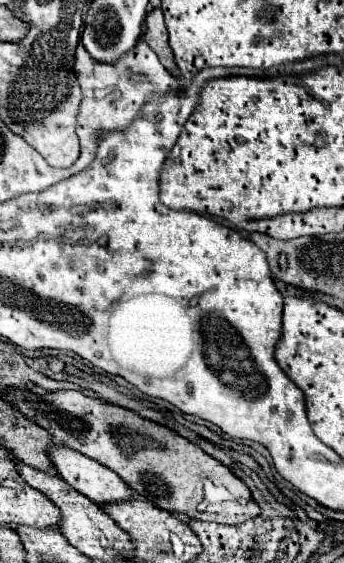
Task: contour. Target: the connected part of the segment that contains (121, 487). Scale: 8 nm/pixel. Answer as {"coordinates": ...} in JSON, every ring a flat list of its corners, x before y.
{"coordinates":[[52,444,48,448,48,456,50,456,50,462,56,468,58,476,62,476,64,482,68,482,74,490,82,492,94,504,122,502,122,500,128,500,130,498,130,488,124,484,124,480,118,474,114,474,112,470,104,468,102,464,98,464,96,460,92,460,92,458,88,458,88,456,76,452,76,450,72,450,72,448,60,446,60,444]]}

